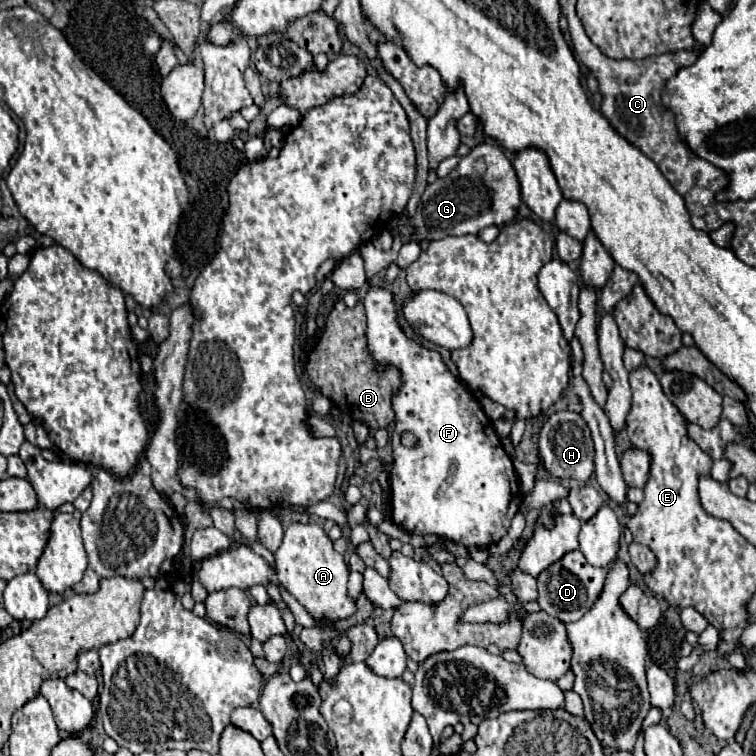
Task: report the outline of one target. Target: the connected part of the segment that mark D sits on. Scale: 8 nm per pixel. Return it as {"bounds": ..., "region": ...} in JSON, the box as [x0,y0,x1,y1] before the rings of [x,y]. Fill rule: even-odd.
{"bounds":[537,550,607,622],"region":[[[579,550],[567,552],[561,560],[551,564],[537,576],[537,590],[539,590],[537,602],[551,616],[563,622],[575,622],[595,604],[597,596],[603,590],[605,576],[607,576],[607,570],[591,566]]]}

